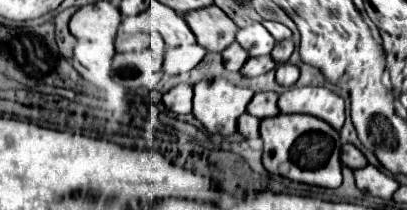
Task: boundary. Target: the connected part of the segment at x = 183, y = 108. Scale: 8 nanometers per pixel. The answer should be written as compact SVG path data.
M179 84L163 94L163 104L167 110L175 114L189 114L191 98L193 98L193 88L189 84Z

